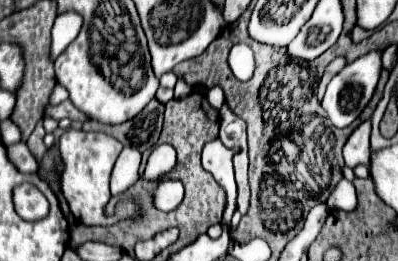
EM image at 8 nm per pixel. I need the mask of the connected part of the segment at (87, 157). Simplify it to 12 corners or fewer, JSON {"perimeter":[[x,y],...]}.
{"perimeter":[[69,128],[58,142],[60,186],[87,226],[113,225],[103,208],[123,144]]}

